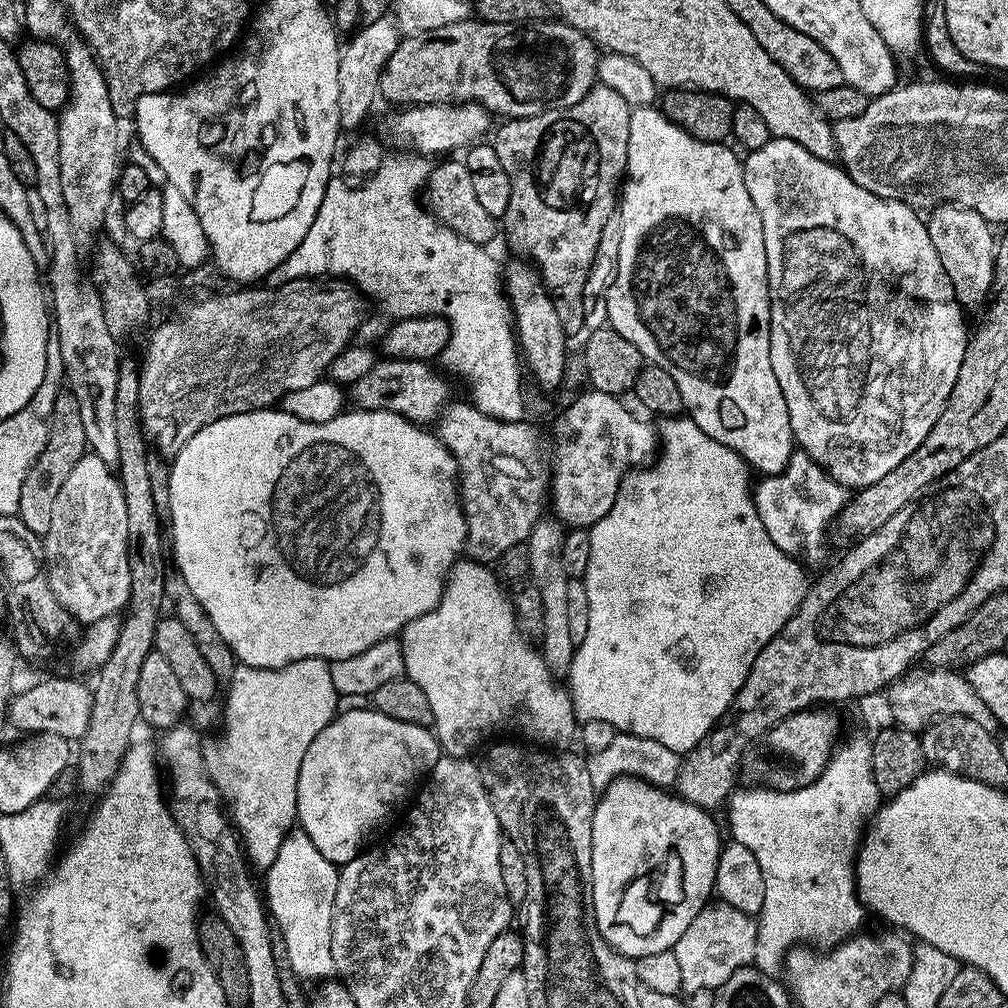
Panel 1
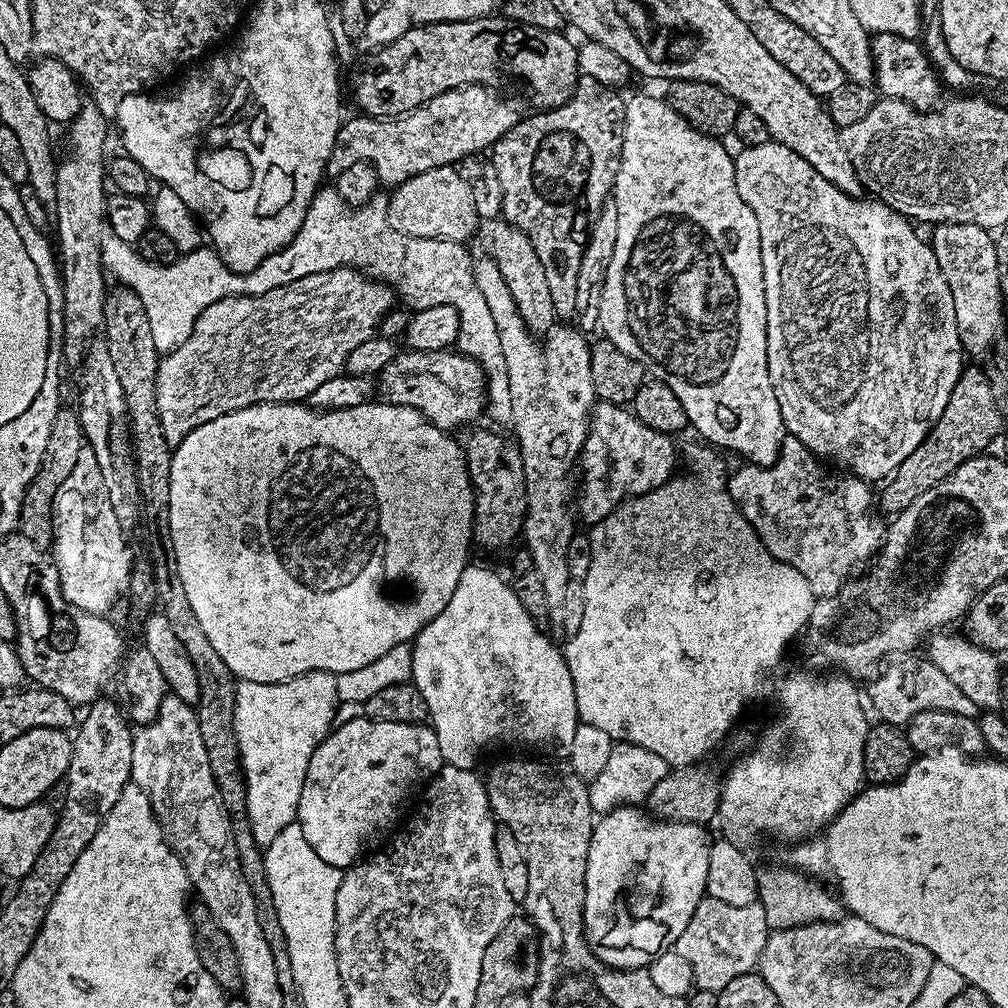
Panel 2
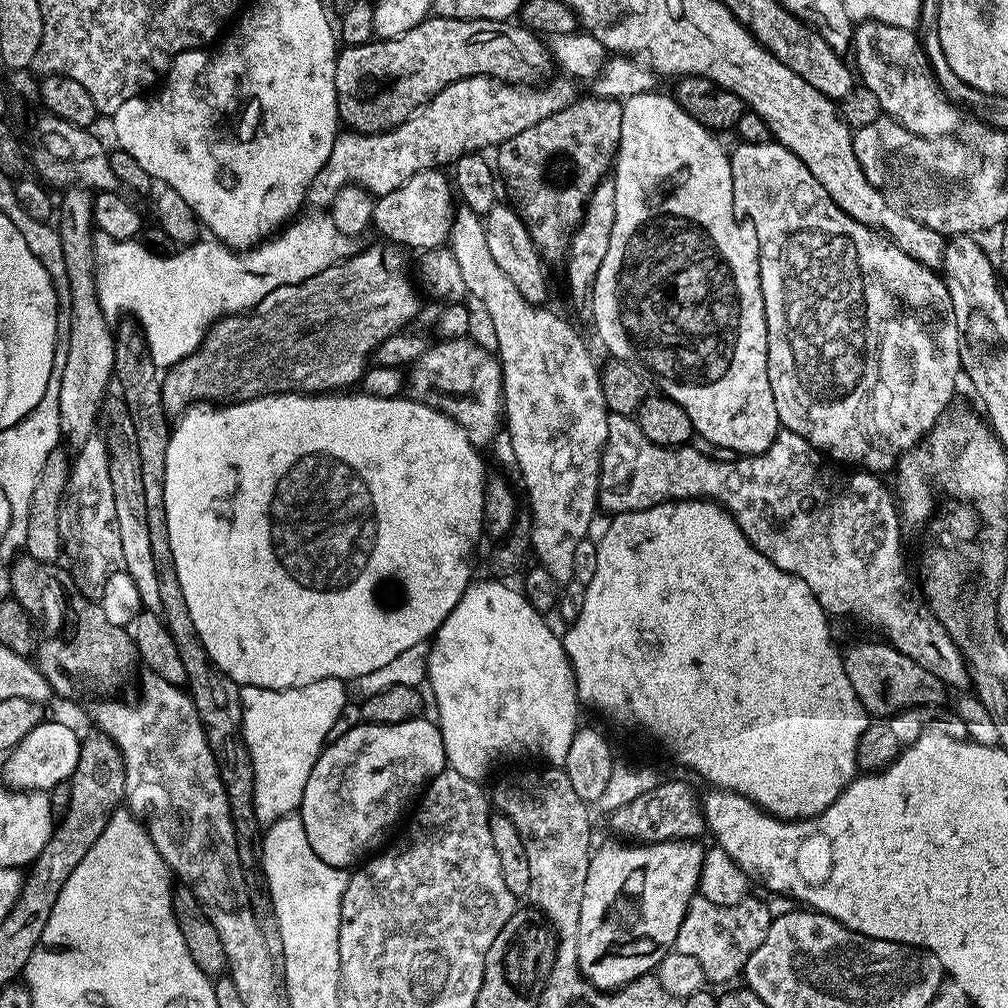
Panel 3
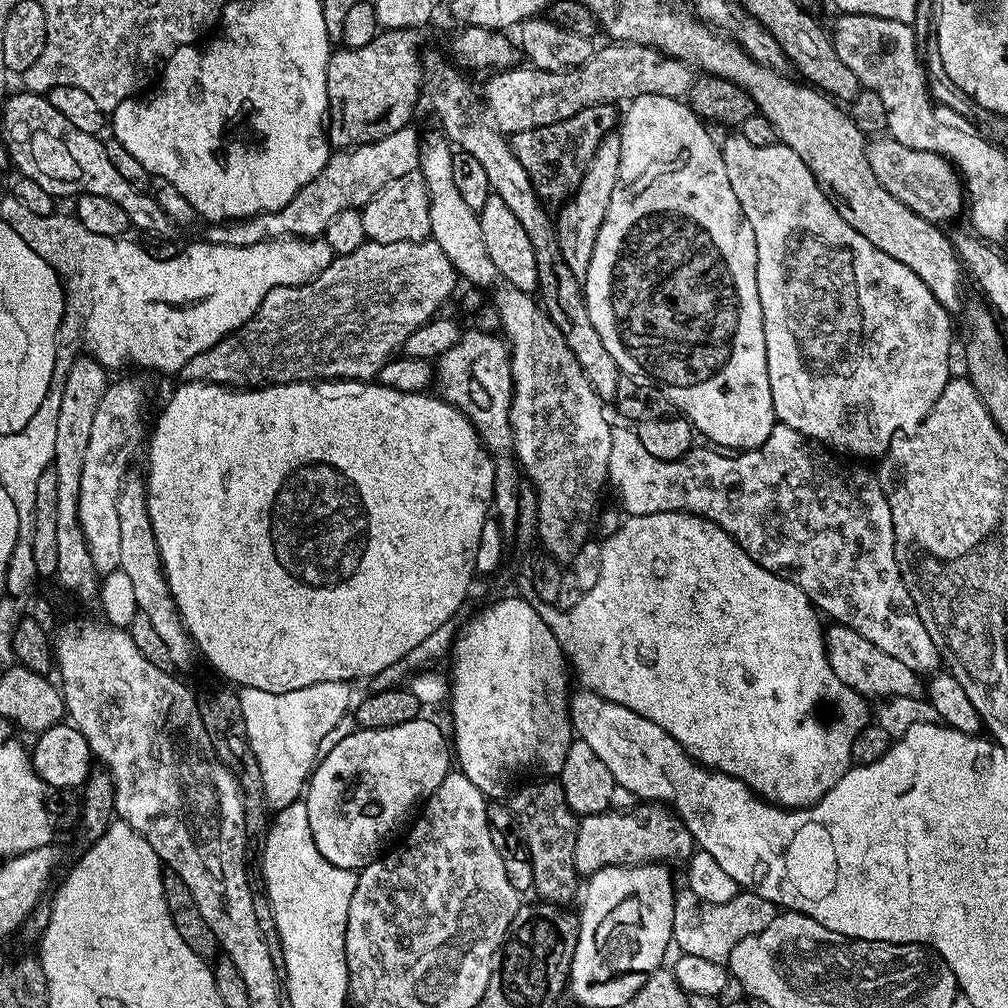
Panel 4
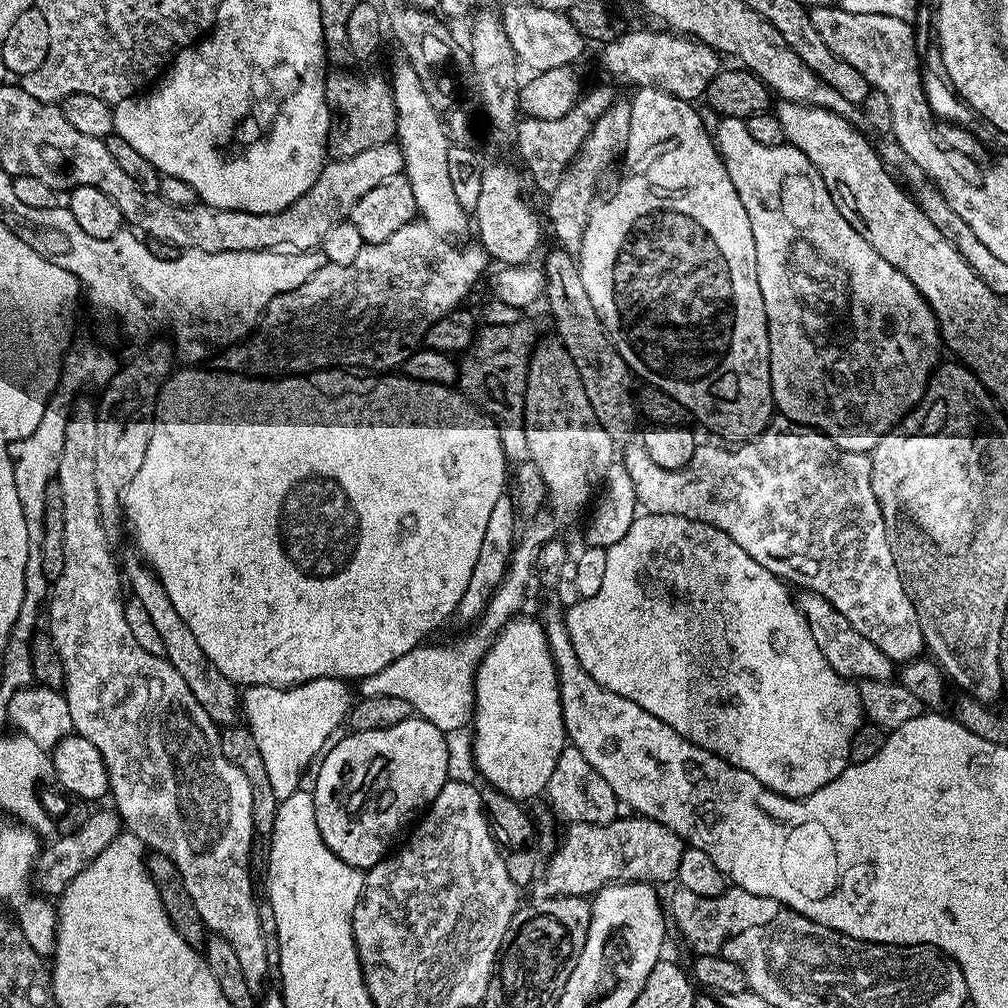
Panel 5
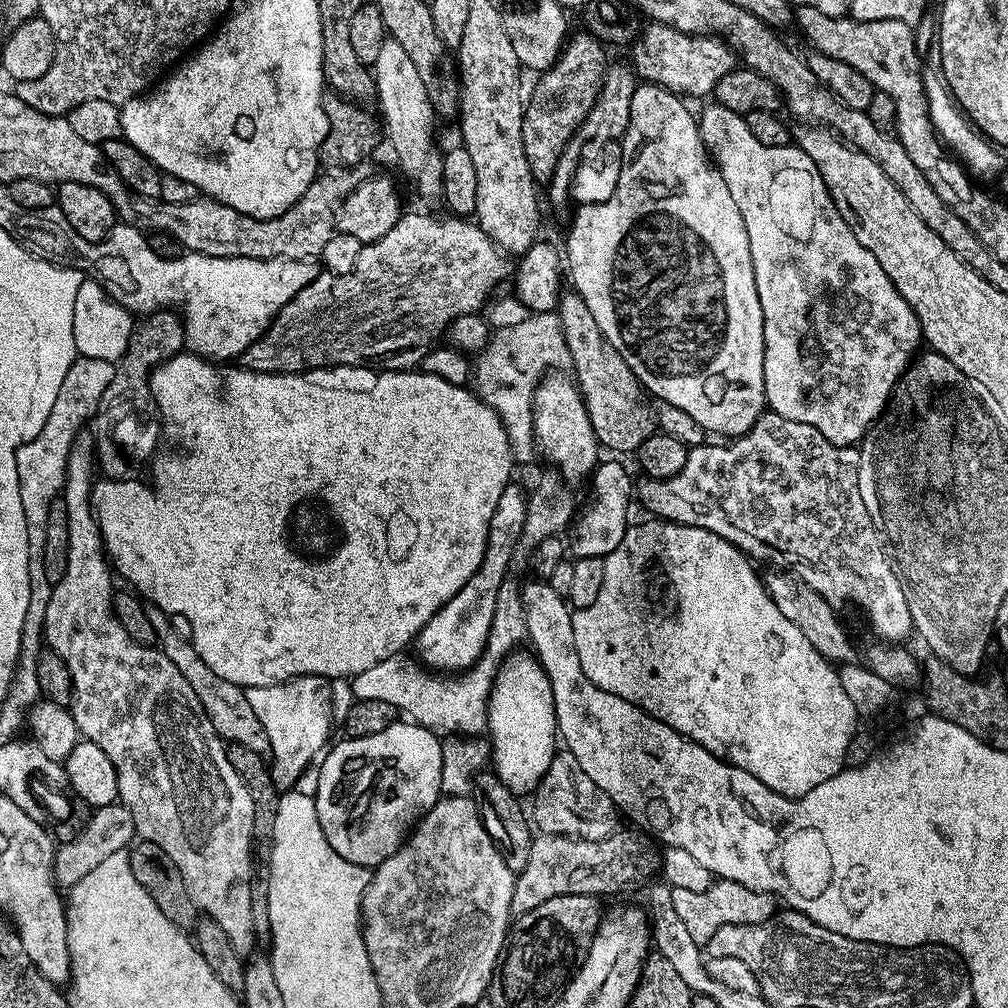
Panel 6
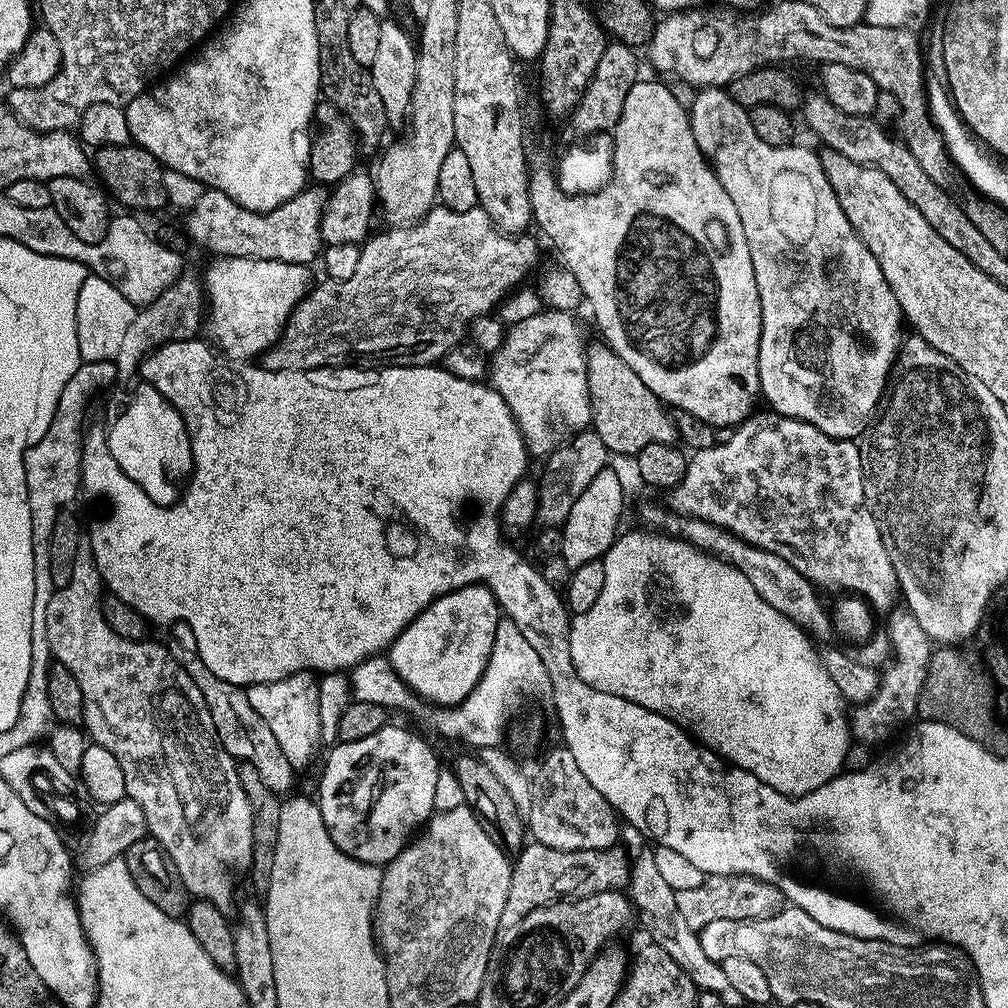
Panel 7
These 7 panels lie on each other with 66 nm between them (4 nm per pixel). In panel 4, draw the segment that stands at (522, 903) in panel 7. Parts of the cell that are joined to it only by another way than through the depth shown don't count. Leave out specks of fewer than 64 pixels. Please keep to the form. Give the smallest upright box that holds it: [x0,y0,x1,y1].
[574,802,694,874]

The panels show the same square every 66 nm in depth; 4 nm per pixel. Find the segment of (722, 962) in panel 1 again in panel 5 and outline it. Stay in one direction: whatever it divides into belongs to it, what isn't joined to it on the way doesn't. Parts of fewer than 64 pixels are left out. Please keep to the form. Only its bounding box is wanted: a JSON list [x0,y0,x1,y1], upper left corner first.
[670,886,782,956]

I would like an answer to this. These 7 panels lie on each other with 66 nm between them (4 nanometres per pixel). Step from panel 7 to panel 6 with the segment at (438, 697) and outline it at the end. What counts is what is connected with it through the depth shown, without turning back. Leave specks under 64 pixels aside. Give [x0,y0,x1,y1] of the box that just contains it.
[414,564,506,674]

